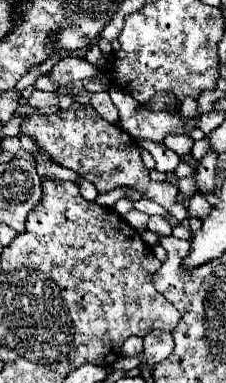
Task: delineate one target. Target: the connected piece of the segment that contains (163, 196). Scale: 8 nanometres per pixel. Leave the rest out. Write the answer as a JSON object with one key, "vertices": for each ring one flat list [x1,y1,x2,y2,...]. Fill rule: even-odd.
{"vertices":[[74,102,68,110,60,110,56,114,22,116,20,132,30,136,40,148,44,148,56,164,74,170,82,178,90,180,96,186,98,194,110,192,120,186,130,186,136,188,144,198,164,206,180,222,188,218,188,210,176,202,178,186,152,182,148,176,148,168,142,162,138,142,120,126,106,122,94,108]]}

